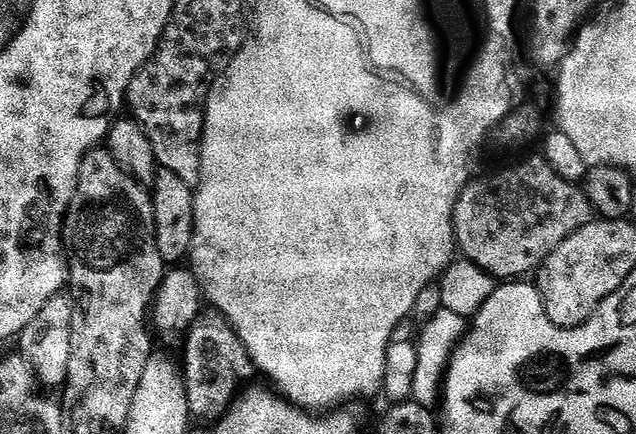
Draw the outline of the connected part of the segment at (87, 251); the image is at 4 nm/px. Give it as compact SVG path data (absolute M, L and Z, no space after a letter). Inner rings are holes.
M95 149L82 158L80 173L78 174L78 190L72 197L70 207L66 210L66 222L64 224L64 251L68 256L68 279L78 290L79 299L76 299L80 308L81 322L86 323L86 335L142 335L142 331L148 327L148 308L154 300L154 294L158 286L162 284L162 276L166 274L167 264L160 257L156 237L154 236L154 201L151 192L143 184L139 183L130 172L126 171L105 150Z

